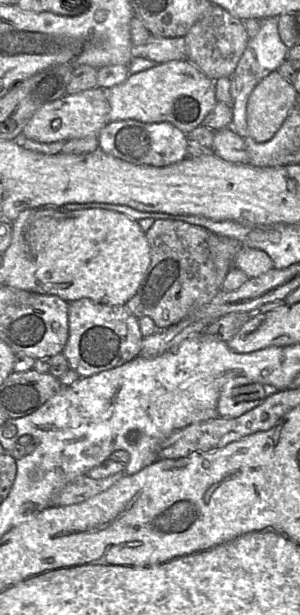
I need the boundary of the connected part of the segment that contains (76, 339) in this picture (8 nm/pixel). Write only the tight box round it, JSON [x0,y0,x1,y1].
[62,298,144,378]

